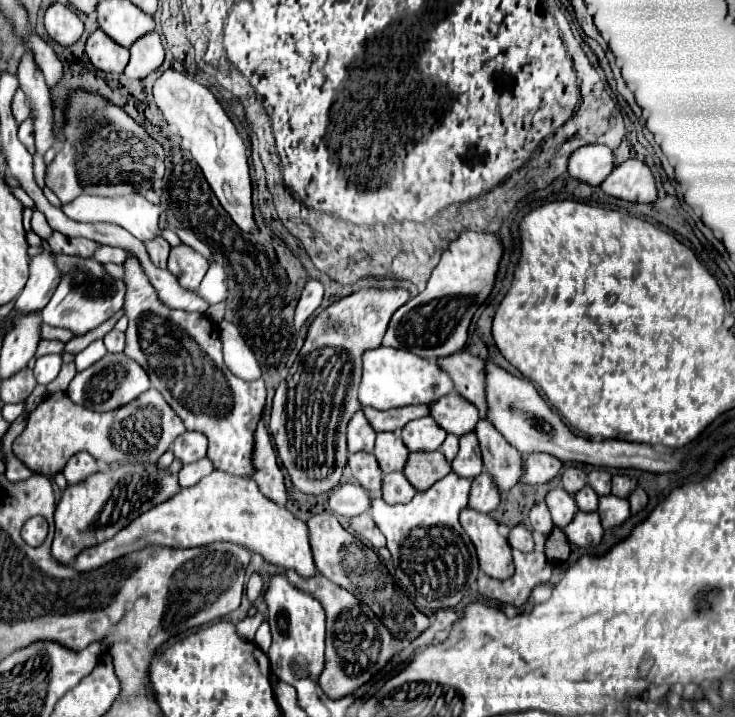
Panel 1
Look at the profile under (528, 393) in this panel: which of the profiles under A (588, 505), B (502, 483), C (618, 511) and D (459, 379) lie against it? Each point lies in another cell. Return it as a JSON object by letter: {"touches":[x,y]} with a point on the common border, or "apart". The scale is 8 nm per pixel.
{"A":"apart","B":{"touches":[504,437]},"C":"apart","D":{"touches":[484,388]}}

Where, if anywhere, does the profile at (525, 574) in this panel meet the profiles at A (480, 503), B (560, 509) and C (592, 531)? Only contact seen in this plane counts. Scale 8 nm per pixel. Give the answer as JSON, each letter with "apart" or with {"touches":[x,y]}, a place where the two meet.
{"A":"apart","B":"apart","C":"apart"}

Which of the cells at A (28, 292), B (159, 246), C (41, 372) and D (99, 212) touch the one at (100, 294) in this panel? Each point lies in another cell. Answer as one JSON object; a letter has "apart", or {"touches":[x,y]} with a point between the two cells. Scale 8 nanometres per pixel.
{"A":{"touches":[58,280]},"B":"apart","C":"apart","D":"apart"}

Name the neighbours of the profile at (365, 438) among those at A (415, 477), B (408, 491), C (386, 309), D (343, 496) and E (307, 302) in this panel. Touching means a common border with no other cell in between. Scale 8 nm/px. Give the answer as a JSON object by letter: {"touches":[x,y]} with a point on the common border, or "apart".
{"A":"apart","B":"apart","C":{"touches":[346,429]},"D":"apart","E":"apart"}

